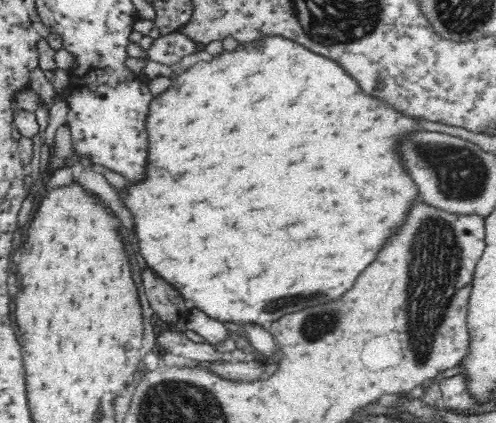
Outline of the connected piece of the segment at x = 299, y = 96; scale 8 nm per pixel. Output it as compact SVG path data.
M287 37L261 38L240 44L234 51L222 52L212 61L198 61L182 72L164 95L152 101L152 113L148 117L148 135L152 145L148 181L144 181L140 189L130 187L128 197L124 199L136 217L142 255L152 269L156 269L166 281L174 283L186 299L192 299L196 307L204 309L210 317L222 319L224 323L258 322L268 330L269 325L282 315L342 299L344 293L354 287L360 273L376 261L382 247L406 225L408 213L420 201L420 195L406 169L400 147L406 135L420 131L420 123L414 117L396 111L388 101L366 95L358 81L338 61L316 55Z

